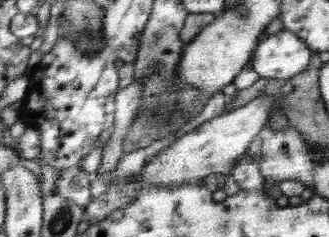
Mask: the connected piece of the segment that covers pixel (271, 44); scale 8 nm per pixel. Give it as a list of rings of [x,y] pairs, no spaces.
[[[285,28],[257,45],[253,70],[263,78],[288,79],[307,70],[313,52],[301,37]]]

